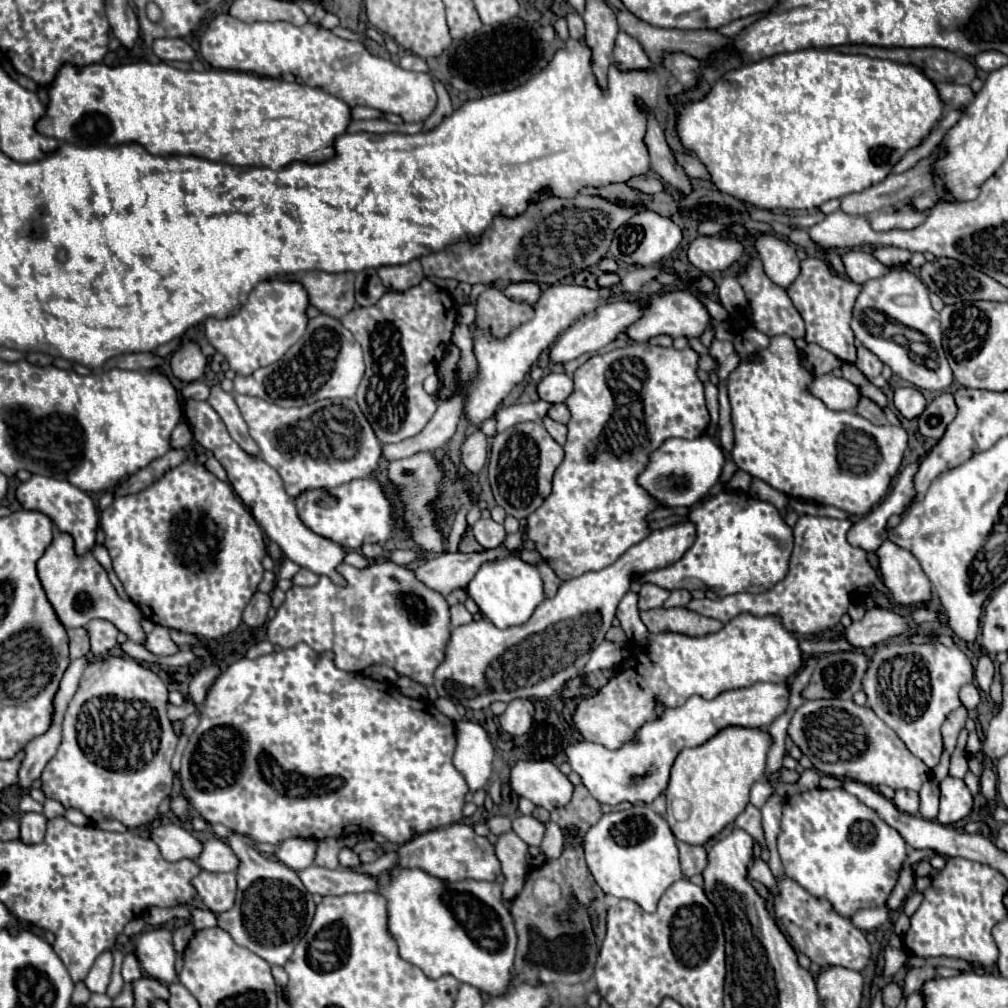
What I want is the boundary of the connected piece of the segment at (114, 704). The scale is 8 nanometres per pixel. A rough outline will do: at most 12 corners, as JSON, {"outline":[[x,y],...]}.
{"outline":[[94,658],[42,792],[150,824],[172,792],[166,684]]}

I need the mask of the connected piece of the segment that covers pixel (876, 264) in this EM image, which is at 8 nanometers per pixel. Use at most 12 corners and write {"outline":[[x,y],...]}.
{"outline":[[848,252],[842,256],[852,282],[888,274],[892,268],[870,252]]}

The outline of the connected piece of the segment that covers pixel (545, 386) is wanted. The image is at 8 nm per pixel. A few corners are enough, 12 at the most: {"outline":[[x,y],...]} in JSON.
{"outline":[[548,374],[538,394],[550,404],[564,404],[574,392],[568,374]]}

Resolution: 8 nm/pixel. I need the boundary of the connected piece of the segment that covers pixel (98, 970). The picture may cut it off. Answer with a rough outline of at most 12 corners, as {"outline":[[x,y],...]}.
{"outline":[[100,956],[84,984],[90,992],[106,992],[112,958]]}

